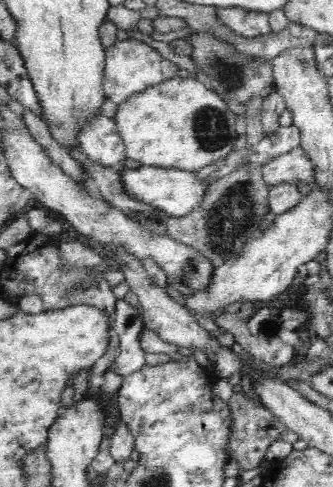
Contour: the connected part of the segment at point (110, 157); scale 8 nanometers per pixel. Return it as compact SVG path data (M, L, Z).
M96 116L82 132L79 147L88 160L102 168L115 168L119 173L126 170L126 145L116 131L114 118Z

